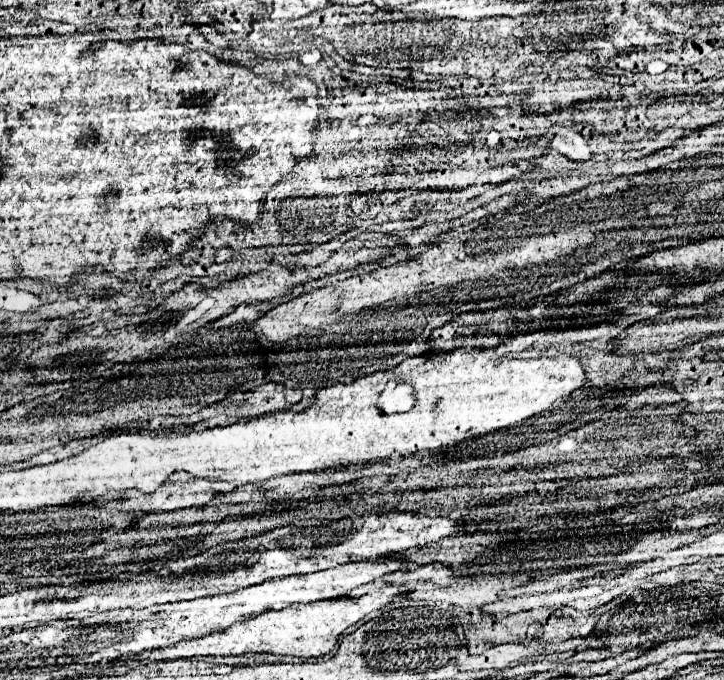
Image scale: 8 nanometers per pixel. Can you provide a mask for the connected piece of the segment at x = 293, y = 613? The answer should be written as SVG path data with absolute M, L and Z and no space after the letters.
M384 592L366 594L354 600L324 600L312 604L292 604L280 612L266 612L256 618L246 620L244 624L230 626L222 634L214 634L210 638L192 640L182 646L184 658L194 656L234 656L246 652L270 652L270 654L292 654L292 656L322 656L330 652L340 634L362 620L368 612L384 606Z

